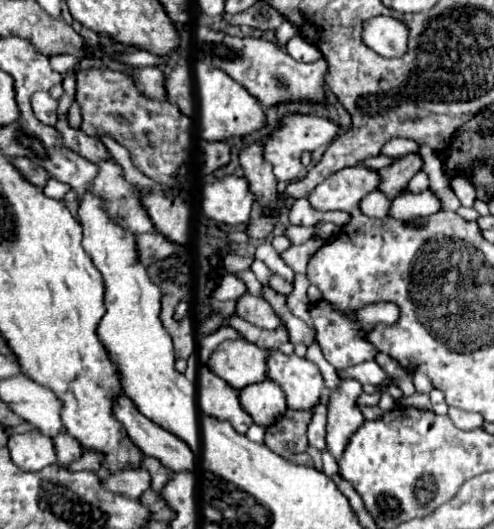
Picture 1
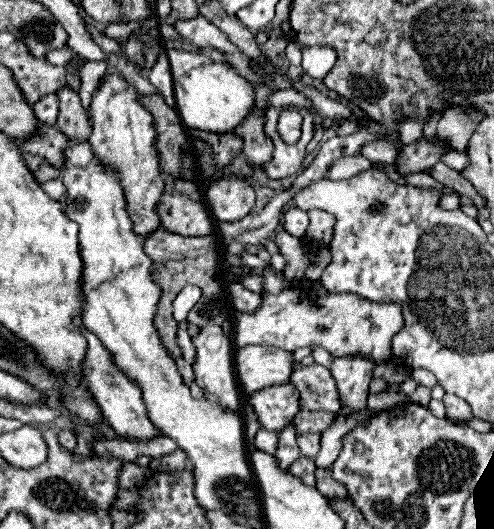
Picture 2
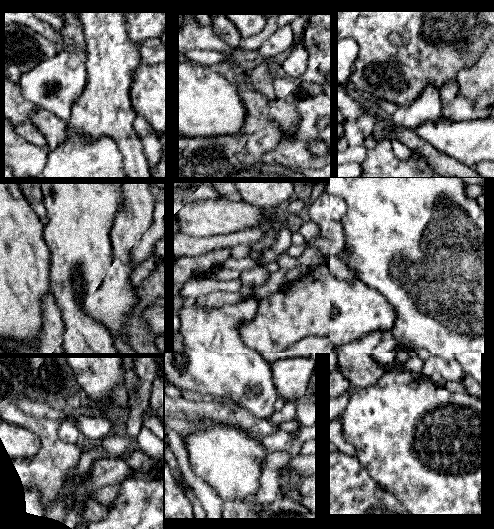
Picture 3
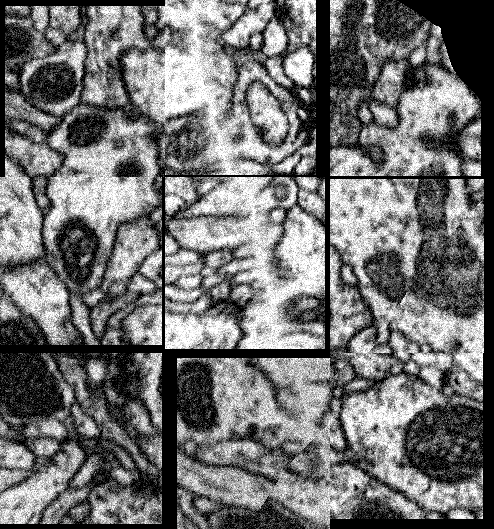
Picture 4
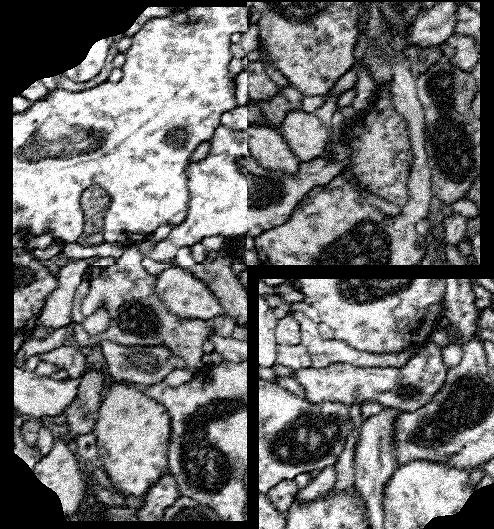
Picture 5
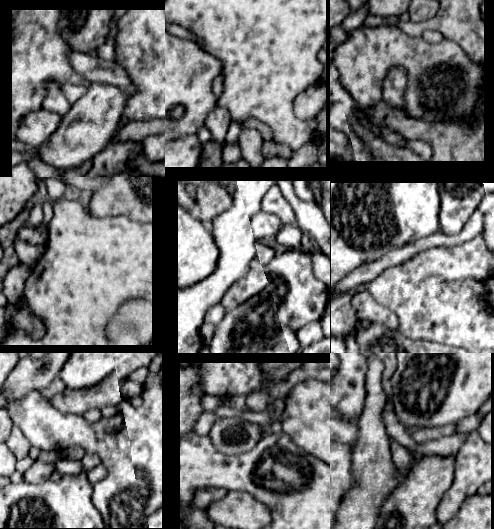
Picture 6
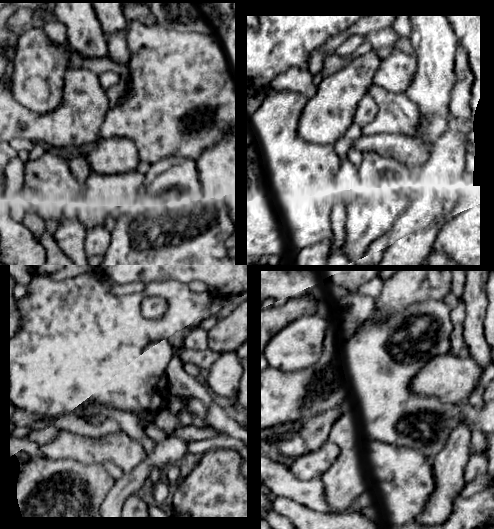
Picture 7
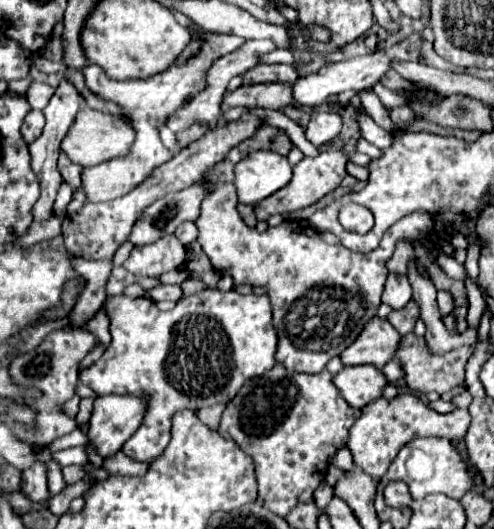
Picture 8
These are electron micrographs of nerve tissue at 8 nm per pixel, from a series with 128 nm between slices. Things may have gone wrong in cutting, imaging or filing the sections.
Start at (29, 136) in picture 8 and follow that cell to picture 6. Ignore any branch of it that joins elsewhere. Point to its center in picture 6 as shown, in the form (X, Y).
(203, 497)

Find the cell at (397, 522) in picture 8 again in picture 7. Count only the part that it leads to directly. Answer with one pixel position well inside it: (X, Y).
(36, 81)

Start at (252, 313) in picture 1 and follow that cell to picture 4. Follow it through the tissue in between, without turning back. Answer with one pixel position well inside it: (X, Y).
(220, 293)

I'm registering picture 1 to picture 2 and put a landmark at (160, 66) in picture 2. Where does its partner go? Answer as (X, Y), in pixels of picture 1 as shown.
(167, 68)

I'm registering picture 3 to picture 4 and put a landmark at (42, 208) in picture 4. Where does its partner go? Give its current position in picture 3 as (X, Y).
(40, 220)

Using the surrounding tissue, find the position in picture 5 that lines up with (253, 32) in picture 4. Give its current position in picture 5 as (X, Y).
(50, 354)

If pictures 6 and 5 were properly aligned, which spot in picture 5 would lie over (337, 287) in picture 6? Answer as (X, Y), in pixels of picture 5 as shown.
(430, 237)

